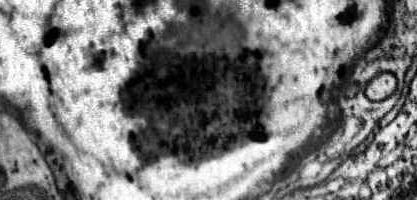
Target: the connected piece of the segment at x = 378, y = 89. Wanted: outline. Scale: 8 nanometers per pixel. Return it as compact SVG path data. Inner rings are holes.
M379 74L375 76L367 88L365 88L365 96L369 100L385 100L387 96L391 96L395 92L395 86L397 86L397 80L393 74Z

